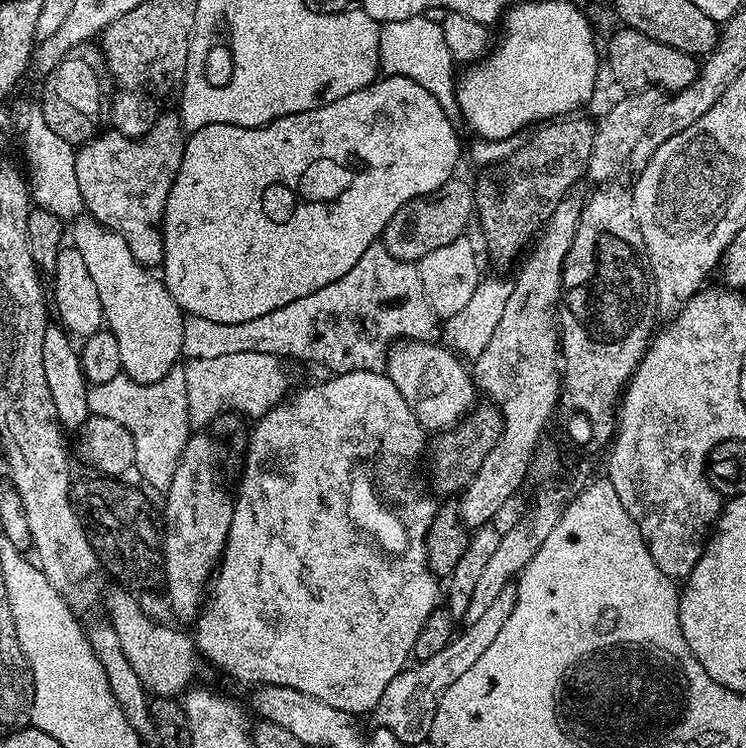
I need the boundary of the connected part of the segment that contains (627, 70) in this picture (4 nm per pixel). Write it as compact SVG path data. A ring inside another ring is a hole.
M627 26L621 27L621 32L616 32L612 36L612 41L608 44L608 60L606 56L606 68L612 71L611 79L616 81L621 89L629 93L642 92L646 88L657 87L668 94L681 92L696 81L698 75L697 57L686 54L682 50L674 50L674 46L666 46L662 42L654 42L654 38L646 38L638 30Z

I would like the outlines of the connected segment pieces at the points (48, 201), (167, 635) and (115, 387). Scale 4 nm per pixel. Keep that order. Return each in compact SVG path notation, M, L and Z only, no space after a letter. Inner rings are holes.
M33 115L33 120L24 128L24 156L28 159L30 176L30 200L35 207L50 210L61 218L72 218L77 215L76 206L83 205L83 196L79 193L75 158L77 149L46 126L43 118Z
M116 590L108 600L107 623L118 634L118 642L126 662L134 668L134 674L144 683L145 689L153 697L179 697L188 691L196 671L202 665L202 657L196 651L196 641L191 635L179 632L176 628L167 628L164 624L155 624L146 613L140 609L135 595L124 590Z
M183 367L171 368L160 381L154 381L152 384L139 384L125 374L110 378L110 382L93 384L88 389L88 411L93 416L114 418L114 422L130 430L130 438L134 438L135 471L140 471L141 478L150 487L157 488L160 494L167 493L170 478L174 478L176 463L179 462L190 435L188 407L186 406L186 378Z

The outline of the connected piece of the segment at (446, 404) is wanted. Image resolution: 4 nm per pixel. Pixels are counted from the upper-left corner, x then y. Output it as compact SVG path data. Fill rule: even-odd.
M406 340L389 348L386 375L392 379L394 386L398 386L398 394L406 398L423 428L447 430L465 419L478 400L478 389L463 363L465 361L457 353L439 343Z

